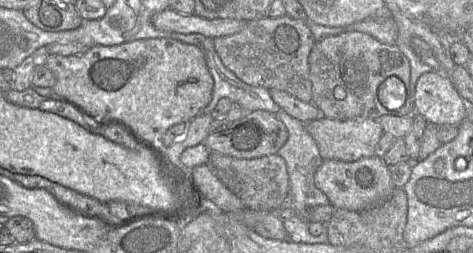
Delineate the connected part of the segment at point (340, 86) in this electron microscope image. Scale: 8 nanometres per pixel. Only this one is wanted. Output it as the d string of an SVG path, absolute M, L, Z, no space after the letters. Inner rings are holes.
M351 31L341 33L335 36L327 36L322 40L316 41L311 53L309 55L309 67L310 67L310 79L312 82L312 103L318 107L321 112L321 117L335 119L335 120L348 120L348 119L363 119L363 118L371 118L377 120L379 117L384 115L393 115L393 116L411 116L415 113L415 96L414 96L414 103L410 98L411 88L410 88L410 62L407 57L400 51L396 44L384 44L378 41L373 36L358 32L358 31ZM396 76L402 80L406 88L406 100L404 105L399 108L398 110L389 110L384 107L378 99L378 88L380 84L387 79L388 77Z

